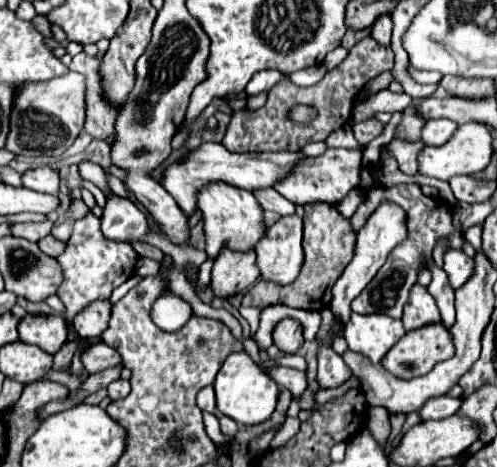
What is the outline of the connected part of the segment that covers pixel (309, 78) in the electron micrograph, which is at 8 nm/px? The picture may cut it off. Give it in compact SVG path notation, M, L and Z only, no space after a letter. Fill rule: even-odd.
M320 64L320 66L312 66L312 68L306 68L306 70L288 74L288 78L290 78L294 84L298 84L298 86L312 86L312 84L316 84L326 72L328 72L326 66Z

